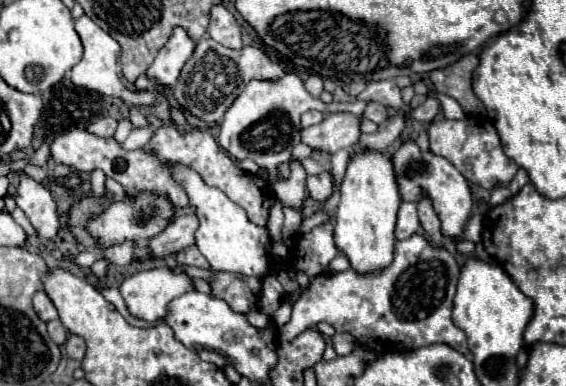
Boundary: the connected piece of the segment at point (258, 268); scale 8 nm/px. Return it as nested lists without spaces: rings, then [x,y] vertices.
[[[168,162],[168,168],[172,170],[172,178],[186,190],[190,206],[196,208],[196,216],[200,220],[200,226],[196,230],[196,246],[208,260],[210,268],[216,272],[232,272],[242,276],[264,276],[272,268],[272,240],[268,236],[268,230],[248,222],[244,210],[240,210],[240,206],[236,206],[224,192],[208,186],[194,168],[178,162]]]

